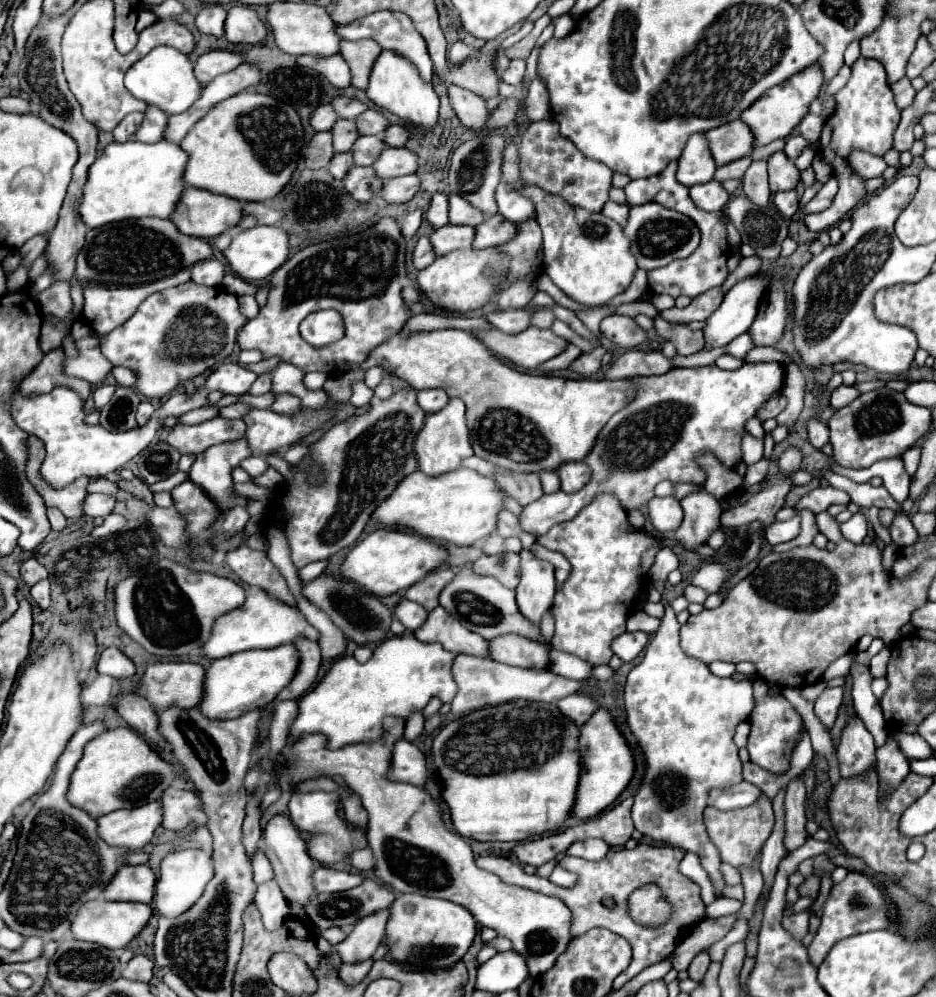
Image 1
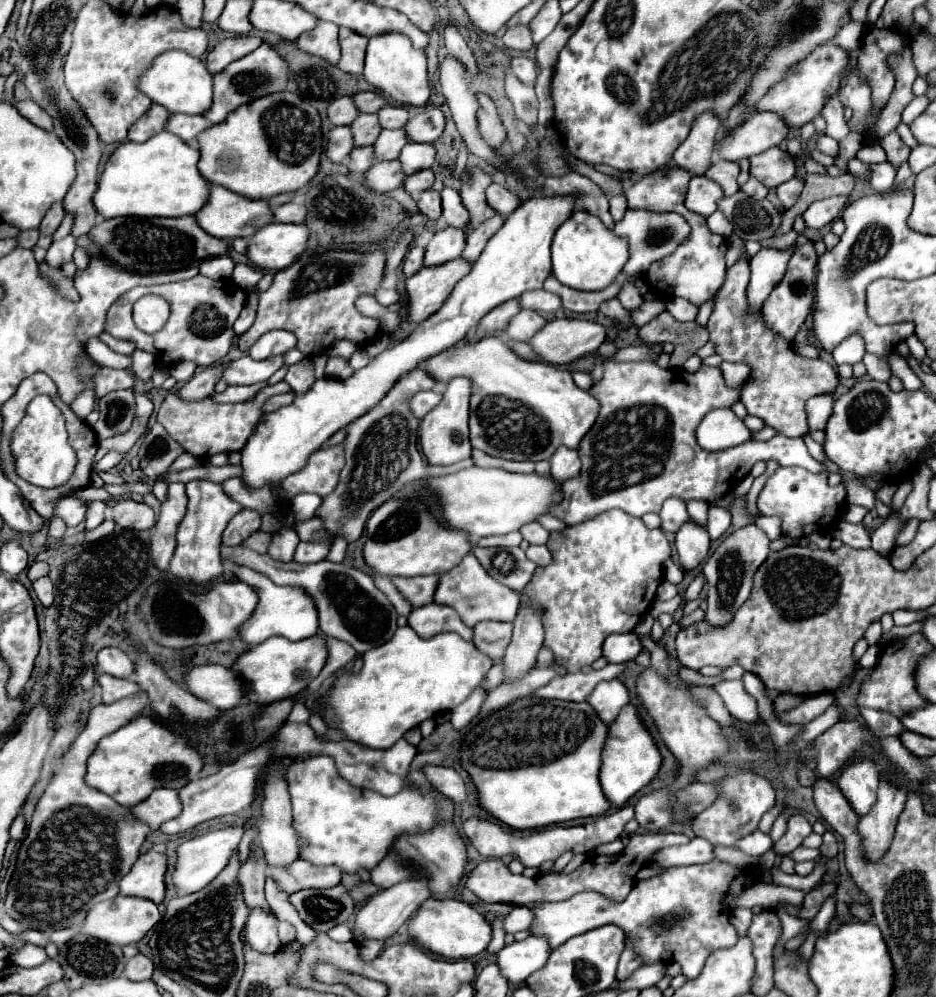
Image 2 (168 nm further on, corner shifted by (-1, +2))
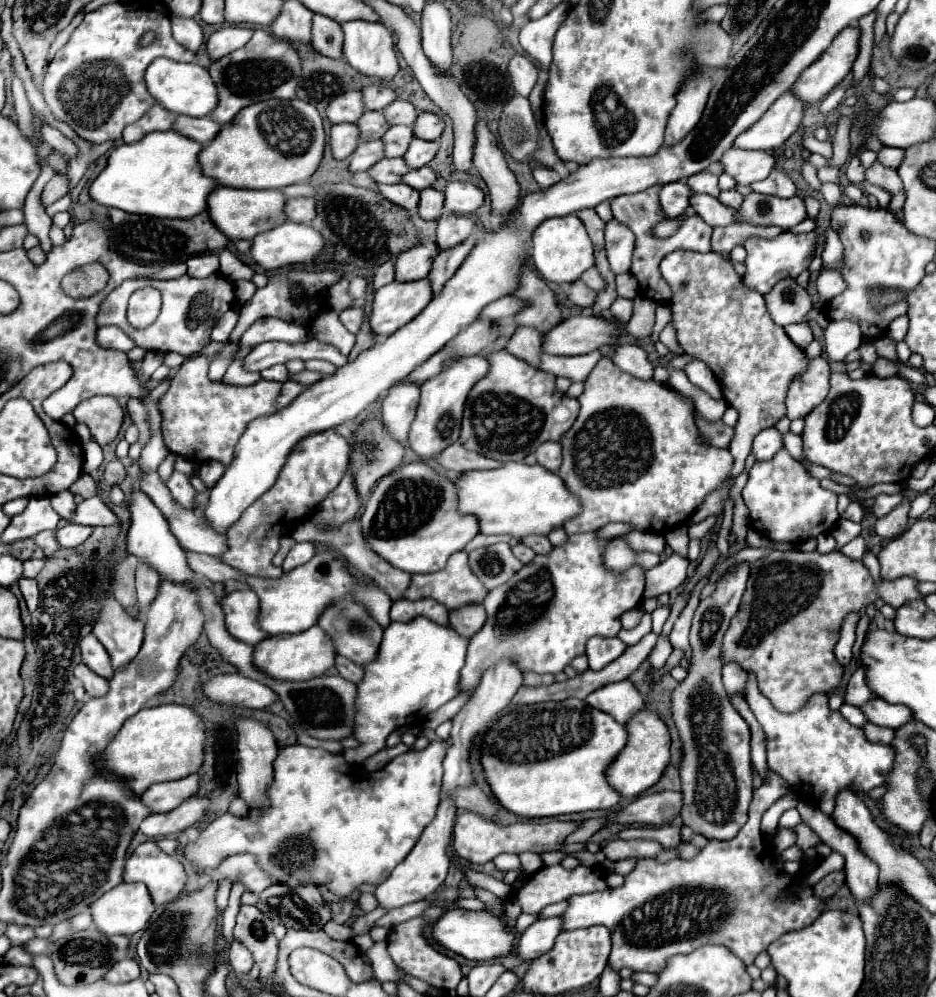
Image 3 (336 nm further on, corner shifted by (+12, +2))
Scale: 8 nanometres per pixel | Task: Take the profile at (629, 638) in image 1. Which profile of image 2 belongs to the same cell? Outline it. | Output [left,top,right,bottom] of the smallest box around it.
[603,632,641,664]

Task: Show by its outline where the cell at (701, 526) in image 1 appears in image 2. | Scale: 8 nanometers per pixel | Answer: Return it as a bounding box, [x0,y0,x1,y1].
[675,520,711,570]

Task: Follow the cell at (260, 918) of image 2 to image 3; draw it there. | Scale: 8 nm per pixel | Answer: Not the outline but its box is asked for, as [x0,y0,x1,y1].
[228,940,254,974]

